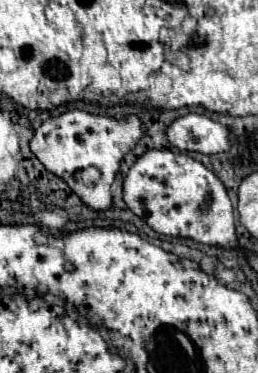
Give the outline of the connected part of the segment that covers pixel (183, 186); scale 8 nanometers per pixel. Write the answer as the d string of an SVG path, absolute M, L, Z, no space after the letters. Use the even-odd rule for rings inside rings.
M149 150L125 176L123 200L133 214L165 236L191 238L217 248L239 248L233 206L221 180L201 162L171 150Z

